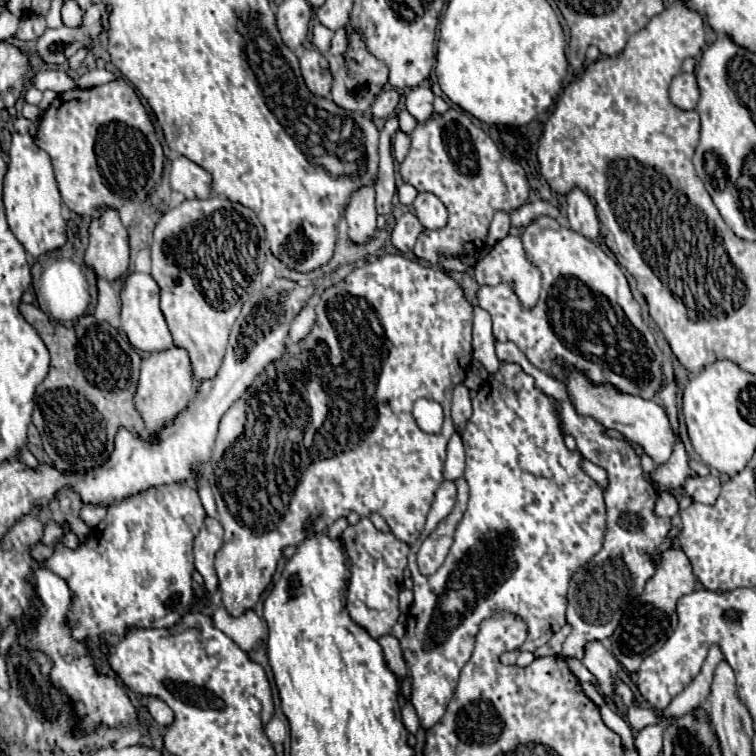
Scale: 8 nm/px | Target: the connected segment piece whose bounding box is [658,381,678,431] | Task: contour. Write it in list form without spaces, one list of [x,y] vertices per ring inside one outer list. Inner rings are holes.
[[[668,381],[662,389],[662,393],[658,393],[658,399],[662,401],[672,425],[674,425],[674,431],[678,431],[678,421],[676,421],[676,383],[674,381]]]

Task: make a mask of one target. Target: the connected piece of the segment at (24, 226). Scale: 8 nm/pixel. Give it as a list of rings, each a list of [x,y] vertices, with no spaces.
[[[12,133],[12,147],[10,147],[8,157],[10,157],[8,173],[4,177],[4,207],[6,207],[8,225],[10,225],[12,233],[16,235],[16,239],[24,245],[24,249],[30,255],[34,255],[34,259],[38,259],[40,255],[52,253],[52,251],[64,247],[64,243],[66,243],[66,221],[62,217],[62,197],[56,187],[50,157],[46,157],[46,153],[42,153],[42,149],[38,149],[38,145],[34,143],[34,137],[30,133],[24,133],[24,135]]]

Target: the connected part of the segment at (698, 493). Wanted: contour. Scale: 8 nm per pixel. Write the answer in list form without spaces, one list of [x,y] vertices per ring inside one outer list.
[[[690,475],[684,483],[684,491],[686,495],[690,495],[694,501],[698,503],[706,503],[706,505],[712,505],[716,499],[718,499],[718,493],[720,493],[720,479],[716,475],[706,475],[706,477],[700,477],[700,475]]]

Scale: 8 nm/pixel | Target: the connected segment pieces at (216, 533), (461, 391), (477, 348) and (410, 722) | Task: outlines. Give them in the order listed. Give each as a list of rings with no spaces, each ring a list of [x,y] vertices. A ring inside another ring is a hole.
[[[206,517],[204,529],[194,539],[194,565],[198,573],[204,577],[204,585],[208,593],[216,593],[218,589],[218,577],[214,569],[216,553],[224,545],[224,529],[218,523],[218,519]]]
[[[456,385],[454,397],[452,397],[452,421],[458,429],[458,433],[464,431],[468,419],[472,415],[472,401],[470,401],[470,389],[466,385]]]
[[[476,307],[474,309],[474,359],[480,361],[484,365],[484,369],[494,375],[500,371],[500,361],[496,357],[496,349],[494,349],[494,333],[492,333],[492,321],[490,315]]]
[[[408,699],[402,701],[402,723],[410,733],[416,733],[420,729],[420,721],[418,721],[418,715],[414,711],[414,705]]]

